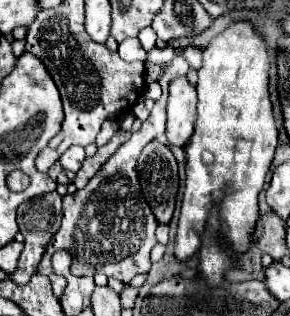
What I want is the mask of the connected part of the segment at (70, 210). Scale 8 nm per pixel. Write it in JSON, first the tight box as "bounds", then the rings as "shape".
{"bounds":[38,48,188,298],"shape":[[[176,48],[176,58],[166,64],[166,70],[158,78],[158,84],[162,86],[162,96],[160,100],[156,100],[148,120],[142,122],[142,128],[134,132],[130,140],[126,140],[118,148],[118,152],[98,170],[98,174],[82,190],[78,190],[76,194],[66,194],[62,198],[64,200],[62,226],[54,234],[52,242],[48,244],[38,264],[38,274],[50,278],[56,298],[60,298],[66,288],[66,278],[56,276],[50,266],[52,254],[60,248],[72,254],[70,272],[74,276],[94,276],[96,272],[102,272],[106,276],[114,276],[128,284],[136,274],[146,274],[150,270],[150,250],[158,242],[154,234],[158,222],[142,196],[136,164],[142,148],[156,136],[165,134],[168,84],[176,76],[186,76],[186,72],[188,72],[188,62],[182,56],[182,48]]]}

